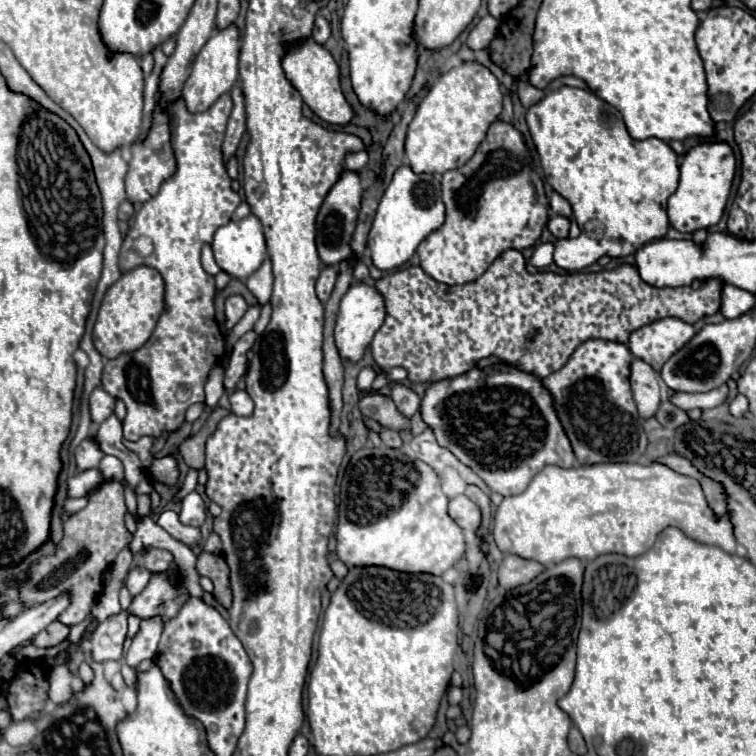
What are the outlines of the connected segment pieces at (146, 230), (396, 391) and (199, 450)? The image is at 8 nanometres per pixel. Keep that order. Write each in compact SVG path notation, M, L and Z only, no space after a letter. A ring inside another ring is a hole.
M222 94L206 112L192 114L180 96L164 112L168 114L176 172L162 182L158 194L144 202L136 214L120 250L120 270L128 272L142 264L156 268L166 282L166 306L142 348L106 362L100 384L102 390L126 404L126 418L122 422L126 440L178 430L186 410L194 402L204 402L206 376L224 356L224 334L214 320L214 276L204 272L200 250L204 244L212 244L214 232L230 222L232 212L240 204L240 196L230 188L222 156L232 98ZM138 236L146 236L154 244L154 252L146 258L130 248L130 240Z
M392 384L392 392L390 392L390 398L394 400L396 408L400 410L402 416L406 416L408 420L418 412L420 408L420 398L416 392L412 392L410 388L402 386L402 384Z
M224 410L212 412L210 418L206 420L204 428L202 428L196 436L184 440L184 442L178 446L176 454L178 454L190 468L196 468L196 470L204 468L204 446L206 446L206 438L216 430L216 424L218 424L218 420L220 420L224 414L226 414Z

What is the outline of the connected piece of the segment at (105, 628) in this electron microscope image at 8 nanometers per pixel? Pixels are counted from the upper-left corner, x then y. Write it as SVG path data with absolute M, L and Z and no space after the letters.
M120 612L120 616L110 616L108 620L100 622L94 632L90 634L92 642L92 660L94 662L106 662L106 660L118 660L122 656L122 644L126 638L126 612Z

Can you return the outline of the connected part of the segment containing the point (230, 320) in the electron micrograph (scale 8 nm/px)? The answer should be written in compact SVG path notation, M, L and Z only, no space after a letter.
M234 294L234 296L228 296L228 298L226 298L224 306L226 306L226 332L230 332L230 330L234 328L234 324L236 324L236 322L244 316L244 312L248 310L248 304L246 304L246 300L244 300L242 296Z

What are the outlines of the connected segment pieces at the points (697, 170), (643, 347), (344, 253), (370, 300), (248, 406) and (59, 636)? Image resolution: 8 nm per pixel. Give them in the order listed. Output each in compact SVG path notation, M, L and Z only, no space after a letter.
M704 142L694 146L680 166L678 190L668 198L668 220L678 232L696 232L718 224L724 214L730 194L732 178L736 172L736 160L732 148L724 142Z
M718 312L714 316L702 318L696 324L686 324L678 318L662 318L648 326L642 326L630 334L628 348L630 352L650 364L656 372L662 370L662 364L678 352L704 324L722 322L724 316Z
M346 170L342 174L342 178L334 184L334 188L324 198L324 204L316 218L316 246L318 246L318 256L324 266L338 266L340 262L350 258L350 254L352 254L350 240L352 240L354 228L356 228L360 198L362 198L360 178L356 172L350 172L350 170Z
M356 280L340 300L338 320L336 320L336 328L334 328L336 346L340 350L340 356L348 358L352 362L360 360L366 346L372 342L376 330L382 326L384 316L386 316L386 308L384 308L382 294L374 288L374 284L370 280L362 280L362 282Z
M236 390L230 394L230 404L232 404L232 412L236 416L250 416L254 410L254 402L250 400L250 396L244 390Z
M52 622L46 630L42 630L40 634L36 634L32 640L30 640L30 644L32 646L38 646L38 648L46 648L46 646L56 646L56 644L60 644L66 636L68 636L68 626L64 626L64 624L60 624L60 622Z

